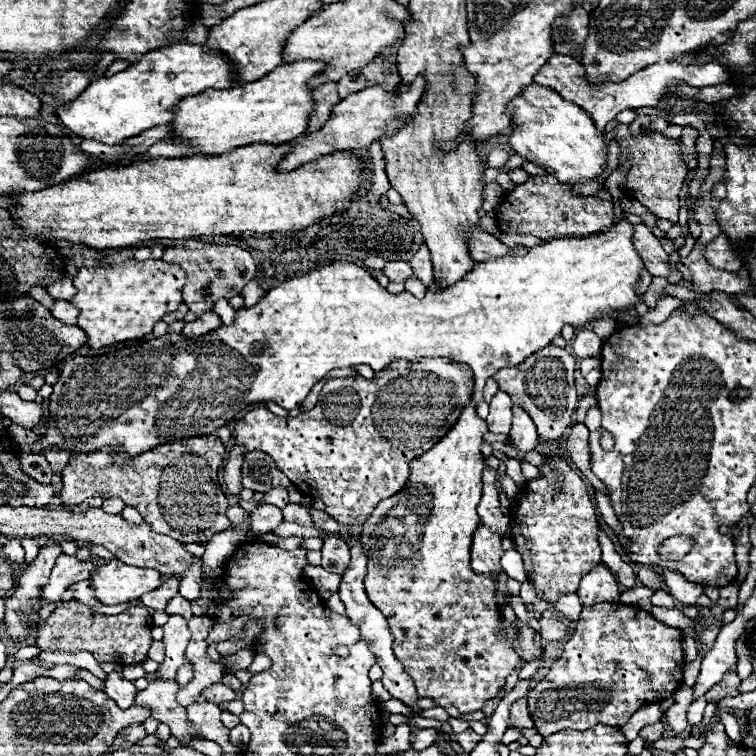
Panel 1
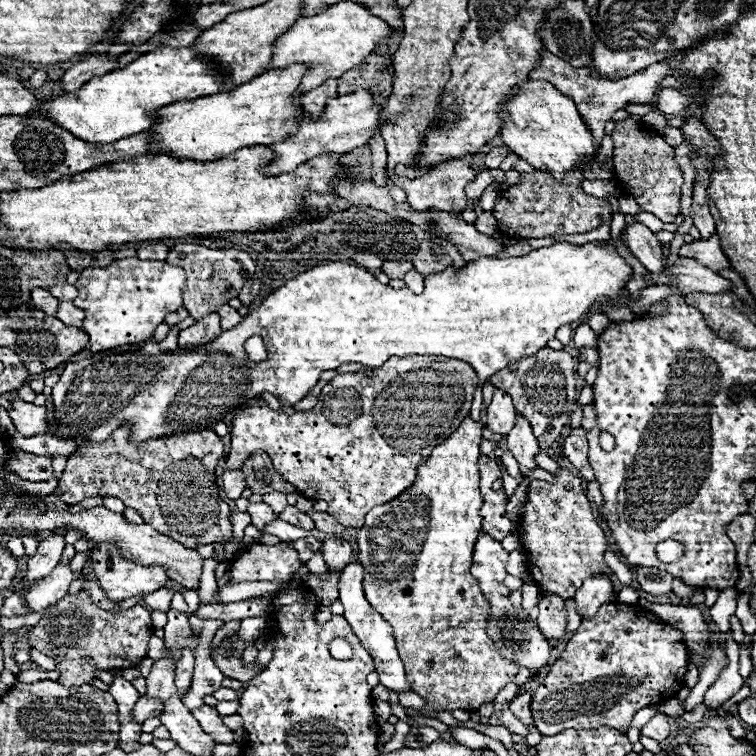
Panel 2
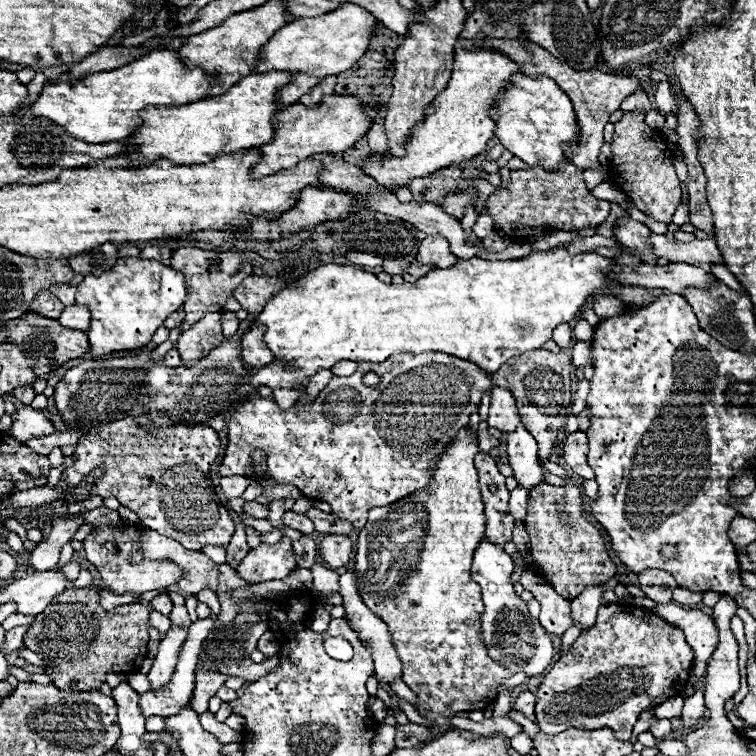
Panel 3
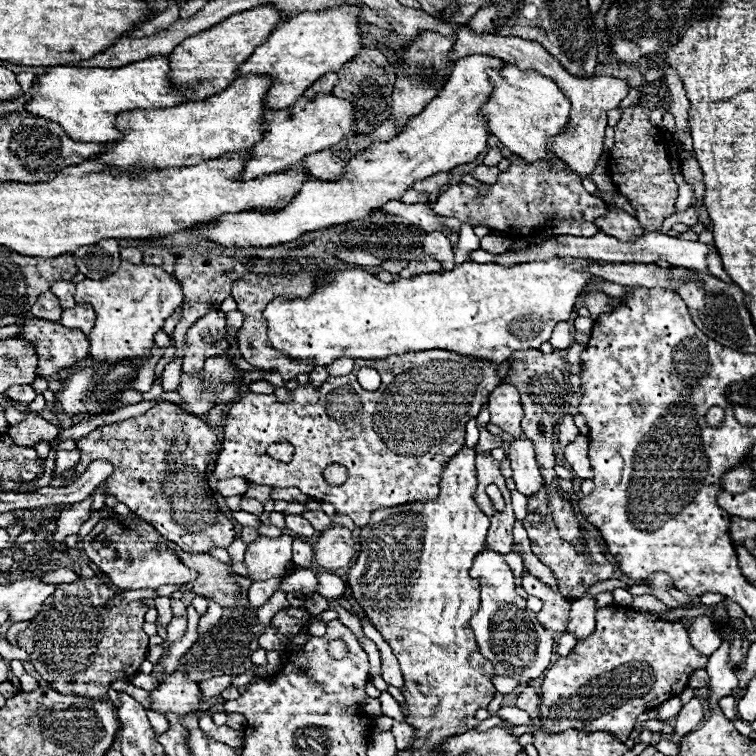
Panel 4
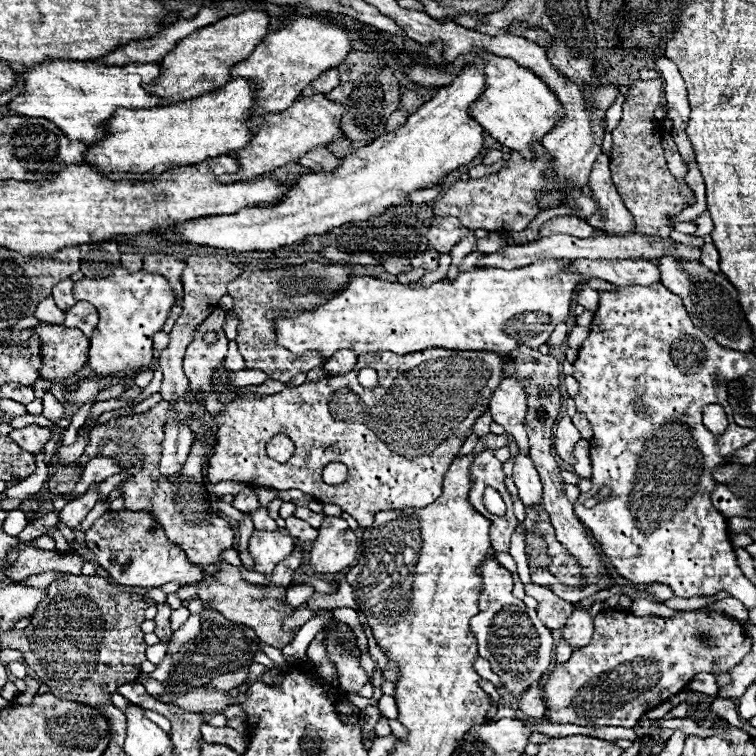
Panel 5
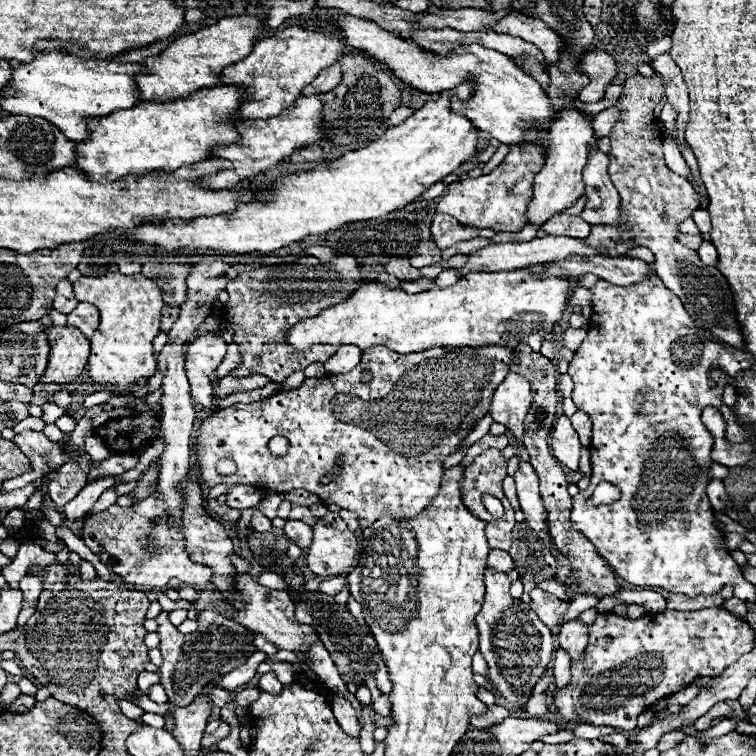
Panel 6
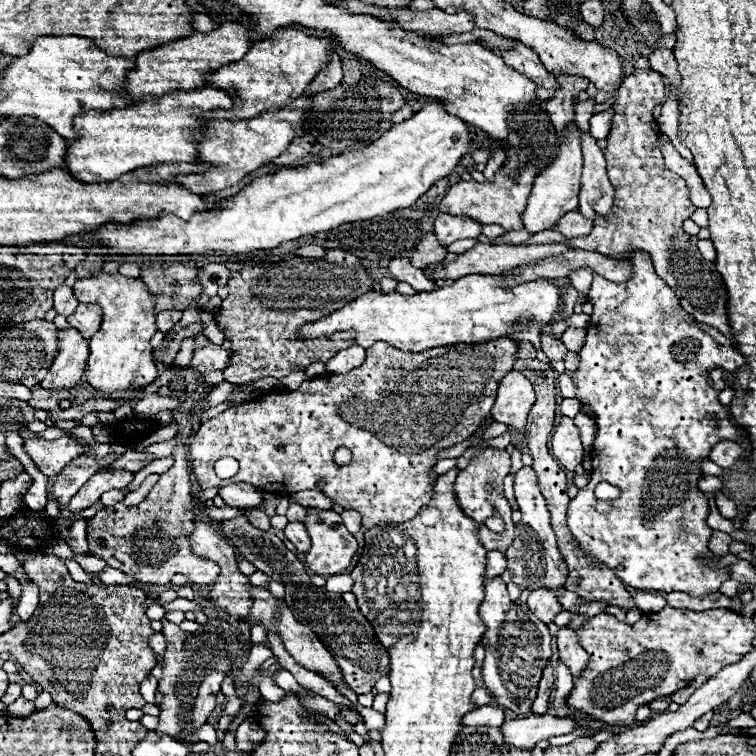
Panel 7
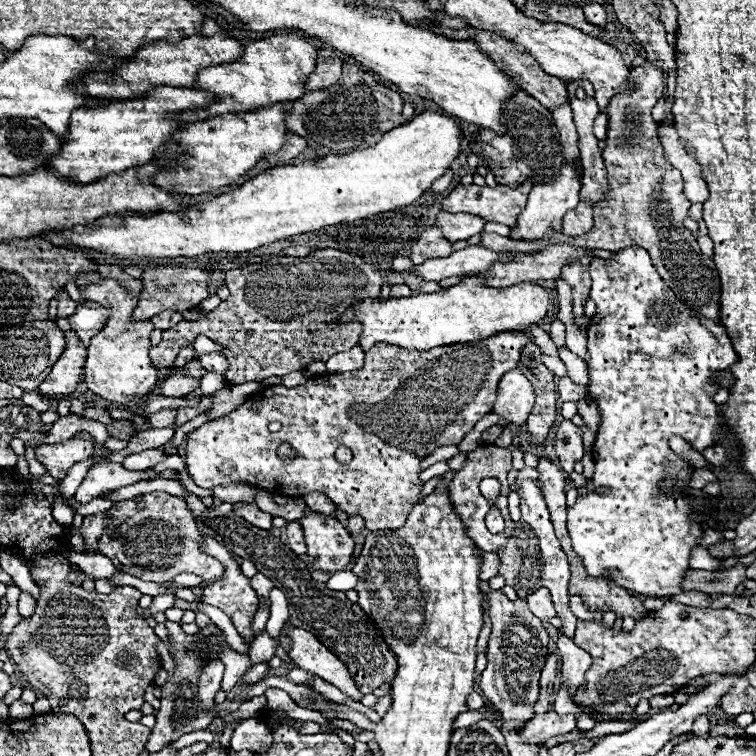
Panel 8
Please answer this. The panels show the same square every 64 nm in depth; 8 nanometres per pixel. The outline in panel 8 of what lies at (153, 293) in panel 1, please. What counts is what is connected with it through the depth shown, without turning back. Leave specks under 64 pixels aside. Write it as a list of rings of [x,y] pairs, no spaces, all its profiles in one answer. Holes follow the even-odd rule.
[[[112,278],[92,282],[78,290],[84,300],[104,304],[104,308],[108,308],[110,312],[106,326],[88,344],[84,382],[94,394],[100,394],[108,402],[116,402],[134,410],[138,408],[138,404],[142,404],[140,398],[148,396],[154,390],[154,384],[158,380],[156,368],[152,366],[150,356],[148,356],[148,350],[152,346],[150,334],[154,326],[150,320],[132,320],[132,312],[138,304],[140,294],[130,294],[118,280],[112,280]],[[120,396],[134,396],[134,400],[126,404]]]

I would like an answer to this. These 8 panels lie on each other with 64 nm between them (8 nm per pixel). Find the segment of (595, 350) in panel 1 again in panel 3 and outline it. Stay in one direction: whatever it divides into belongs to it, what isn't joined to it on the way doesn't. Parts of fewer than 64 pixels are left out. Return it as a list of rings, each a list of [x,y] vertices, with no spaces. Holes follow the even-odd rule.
[[[578,320],[576,328],[574,328],[574,336],[576,336],[576,340],[582,340],[582,342],[592,342],[594,328],[592,328],[586,320]]]

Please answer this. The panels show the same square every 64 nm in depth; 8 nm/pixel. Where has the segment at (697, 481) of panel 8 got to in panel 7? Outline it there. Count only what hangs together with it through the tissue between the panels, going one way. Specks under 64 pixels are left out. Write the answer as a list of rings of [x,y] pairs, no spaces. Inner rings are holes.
[[[702,476],[702,478],[698,480],[698,488],[700,488],[702,492],[708,492],[708,494],[718,494],[718,492],[722,490],[722,482],[720,482],[720,478],[716,478],[716,476]]]

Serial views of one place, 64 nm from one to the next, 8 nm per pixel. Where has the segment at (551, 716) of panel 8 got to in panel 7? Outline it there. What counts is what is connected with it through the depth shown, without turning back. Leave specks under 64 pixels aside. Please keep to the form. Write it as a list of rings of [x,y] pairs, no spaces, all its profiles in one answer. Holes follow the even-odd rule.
[[[552,714],[512,718],[500,726],[506,748],[534,748],[540,740],[568,734],[574,730],[572,718],[558,718]]]

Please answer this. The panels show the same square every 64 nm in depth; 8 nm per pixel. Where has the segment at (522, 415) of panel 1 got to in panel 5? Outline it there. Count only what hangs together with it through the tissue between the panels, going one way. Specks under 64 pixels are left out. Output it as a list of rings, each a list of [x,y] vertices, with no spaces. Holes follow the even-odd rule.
[[[516,452],[512,462],[514,462],[512,478],[518,486],[518,496],[522,498],[522,502],[526,506],[538,504],[540,498],[542,498],[542,482],[540,482],[540,476],[538,476],[530,456],[522,454],[522,452]]]

